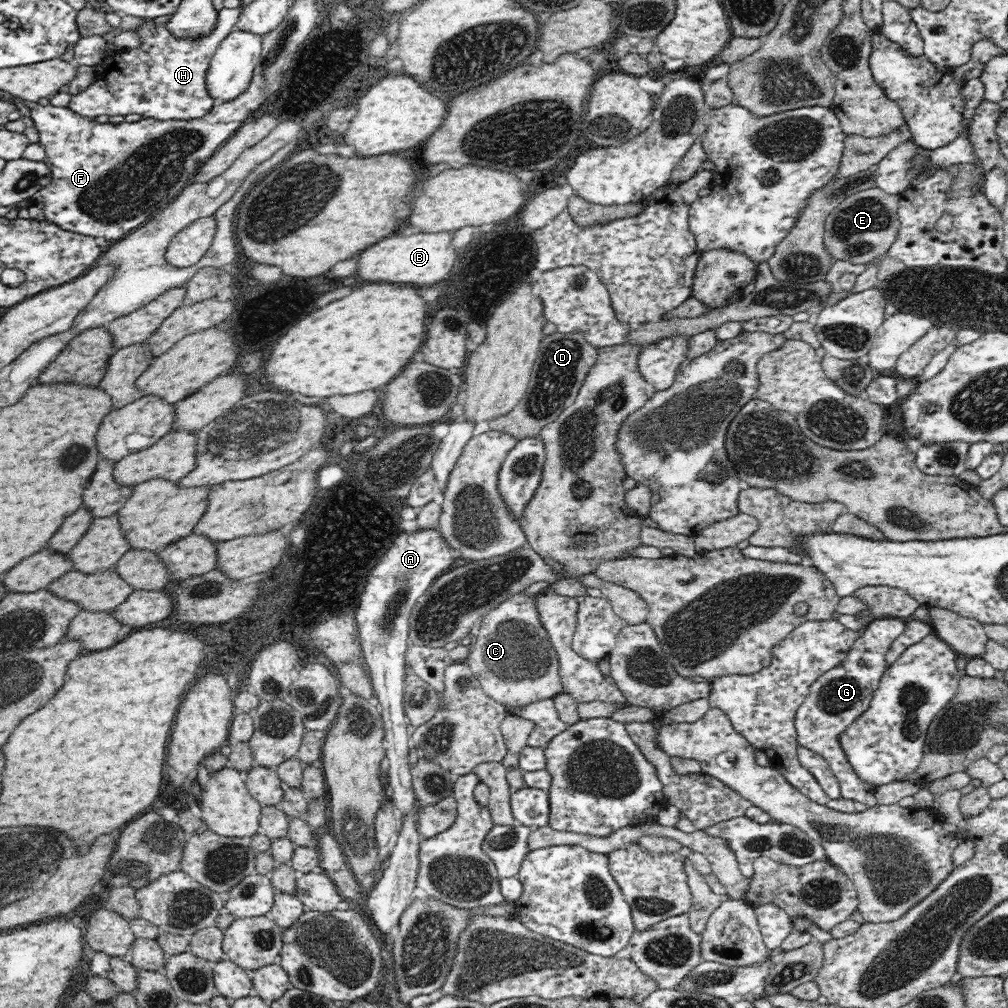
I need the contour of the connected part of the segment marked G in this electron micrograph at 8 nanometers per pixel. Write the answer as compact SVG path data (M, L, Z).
M896 617L878 618L869 622L862 630L862 636L848 650L846 658L838 666L834 666L832 670L824 672L816 679L795 716L799 746L820 754L828 762L840 783L842 798L858 801L869 807L878 805L877 786L864 781L864 778L856 773L852 764L848 762L848 756L840 745L839 737L848 726L852 725L852 722L856 721L856 718L868 710L874 691L879 686L887 667L888 648L904 632L905 623L905 620Z

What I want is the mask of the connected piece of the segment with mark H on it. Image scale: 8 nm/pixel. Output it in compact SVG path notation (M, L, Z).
M243 8L222 9L219 12L216 26L208 36L202 38L176 38L165 28L165 25L157 26L152 18L144 18L143 25L136 28L138 35L142 37L142 44L138 48L120 49L106 55L100 64L94 66L98 76L84 91L72 95L67 107L83 117L96 118L107 114L108 116L128 116L128 114L141 114L146 118L160 120L192 120L201 119L216 104L208 97L205 86L205 72L208 68L212 55L223 38L226 38L239 20Z

